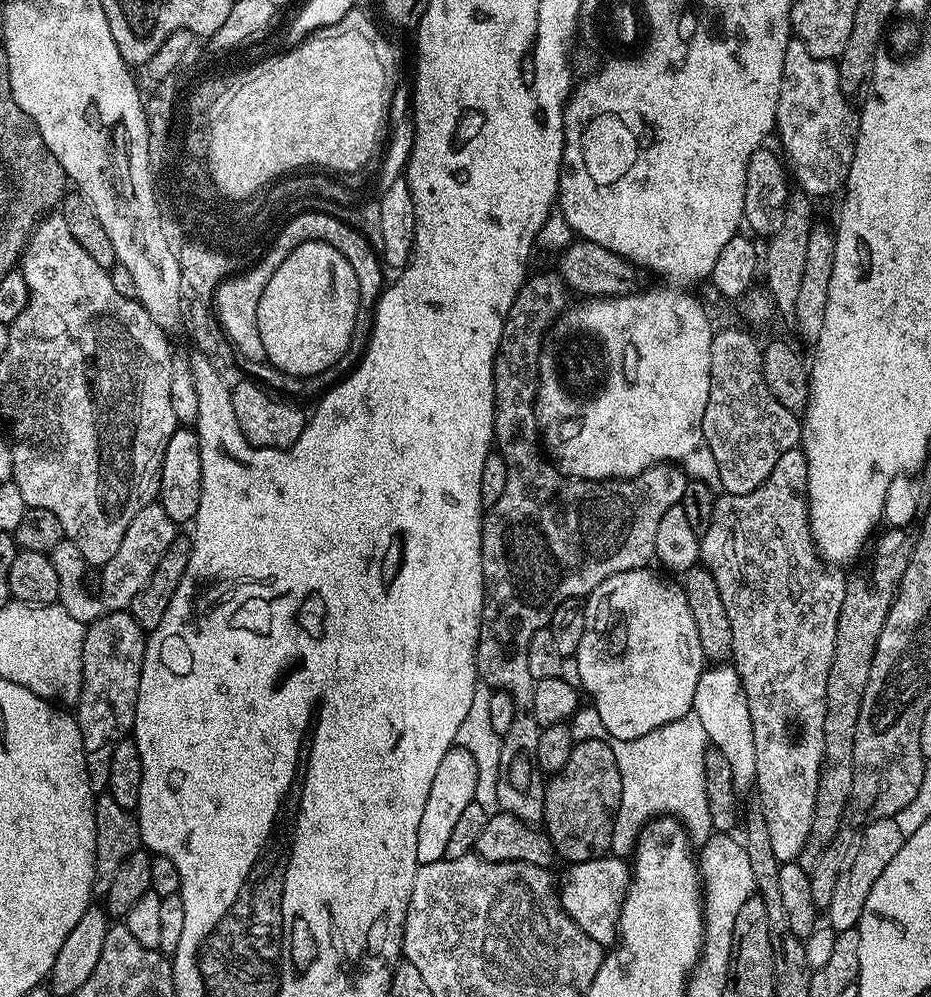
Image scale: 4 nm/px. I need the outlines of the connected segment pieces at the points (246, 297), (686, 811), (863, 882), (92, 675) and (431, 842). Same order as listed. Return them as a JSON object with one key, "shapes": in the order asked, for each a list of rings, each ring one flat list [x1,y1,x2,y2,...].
{"shapes":[[[300,212,280,233,276,236,276,241,268,248,268,253,257,262,253,263,241,276,229,275,223,279,216,288,214,297,214,307,217,320,220,321,222,330,228,335,228,341,236,349,241,357,248,360,265,359,262,350,262,338,258,338,258,302,262,299,262,290,266,290,266,282,274,278,274,270,282,266,282,262,298,246,306,242,326,242,350,262,350,267,354,269,354,278,358,278,359,308,355,319,354,333,351,334,350,346,344,352,342,358,332,367,317,375,307,377,297,377,288,375,285,372,276,370,272,365,261,362,251,366,249,372,255,379,268,385,275,391,282,391,288,394,298,394,302,390,314,394,314,396,335,387,344,375,347,375,359,363,365,349,368,347,368,339,372,335,373,322,375,320,376,303,380,300,380,295,385,290,386,279,384,280,385,265,378,255,377,249,372,247,370,241,358,230,354,230,347,222,340,219,339,215,328,212]],[[694,712,634,738,613,741,612,748,623,786,622,801,619,802,619,812,611,831,610,850,613,855,629,857,639,845,638,838,644,826,658,816,678,818,696,844,705,845,711,839,714,829,706,799,703,769,705,750,709,744,706,730]],[[894,818,869,820,859,836,860,849,857,850,852,864,850,860,847,865,844,875,840,878,840,883,836,885,832,900,826,907,826,913,828,913,827,923,835,932,845,932,859,925,862,918,862,906,866,906,866,898,870,894,870,889,873,888,874,882,878,882,882,870,886,870,890,858,894,858,894,854,898,854,898,850,904,844,905,837]],[[128,610,106,612,96,617,84,629,82,646,84,681,80,698,74,705,74,715,82,730,92,791,97,794,109,787,110,758,114,758,114,745,119,740,125,739,132,730,145,647,146,630]],[[455,744,446,752,441,765,438,766,433,785,430,786,426,807,422,810,417,843,419,865,445,859,446,845,450,842,451,831,454,830,459,816,475,801,476,792,477,762,468,748]]]}

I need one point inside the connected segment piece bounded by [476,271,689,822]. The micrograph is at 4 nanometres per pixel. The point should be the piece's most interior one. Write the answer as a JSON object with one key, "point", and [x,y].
{"point":[550,538]}

